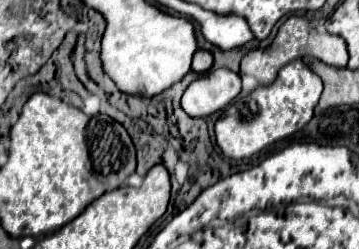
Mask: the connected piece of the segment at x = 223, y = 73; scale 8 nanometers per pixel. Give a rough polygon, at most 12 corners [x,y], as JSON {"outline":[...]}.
{"outline":[[227,68],[187,86],[181,108],[207,118],[239,92],[239,74]]}

